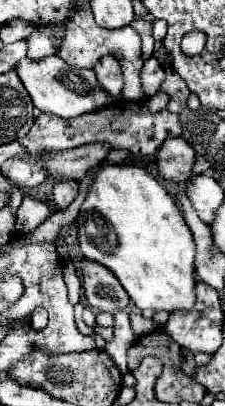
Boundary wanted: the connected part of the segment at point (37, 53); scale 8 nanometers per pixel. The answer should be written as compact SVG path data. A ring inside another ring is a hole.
M36 27L32 35L26 39L28 57L42 59L46 55L54 55L58 51L60 41L62 41L62 31L58 31L58 27Z

